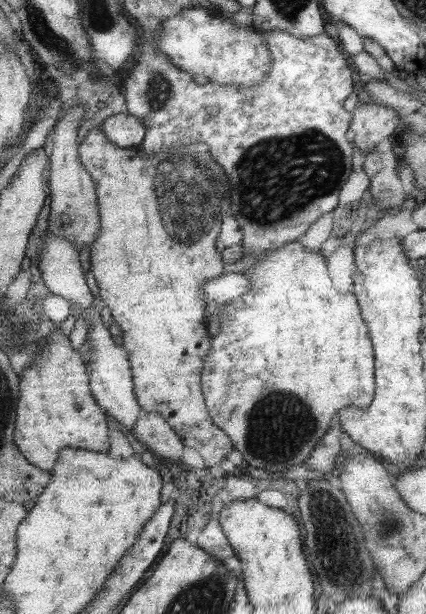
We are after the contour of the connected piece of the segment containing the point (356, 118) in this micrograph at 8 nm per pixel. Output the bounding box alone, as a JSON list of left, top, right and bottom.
[352,102,398,154]

